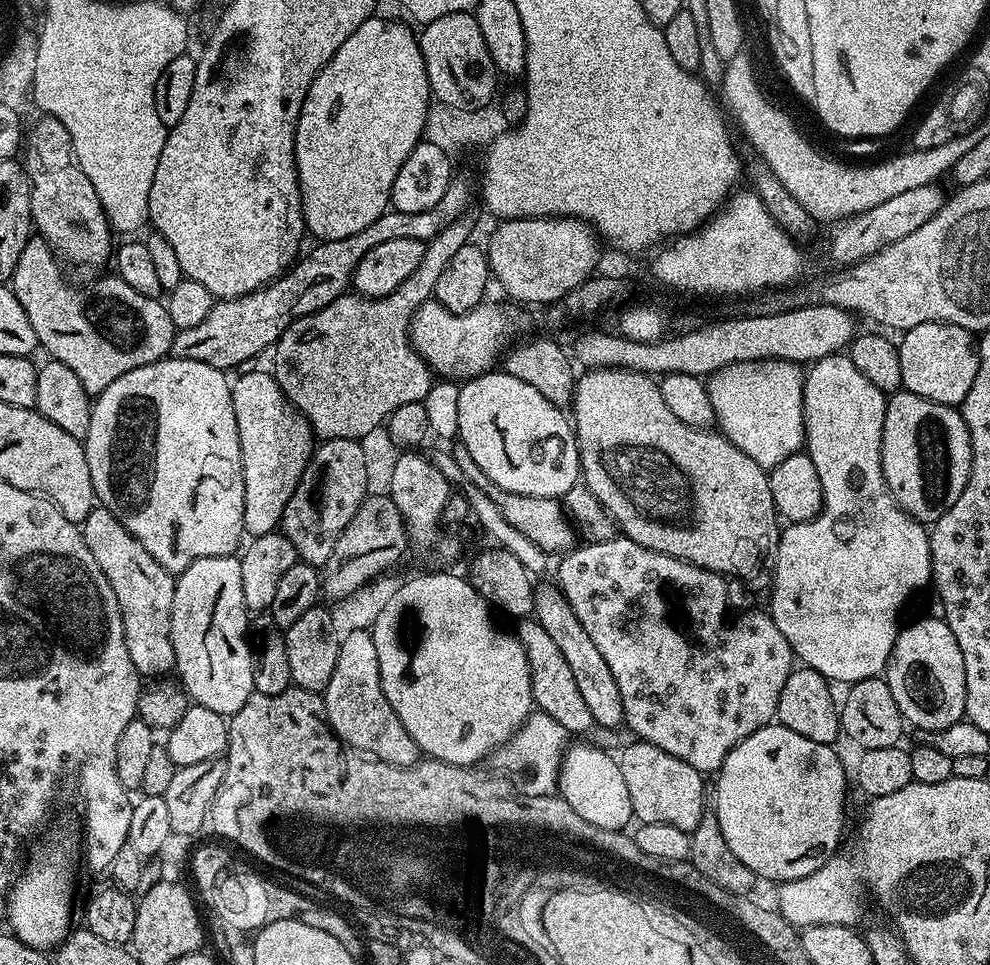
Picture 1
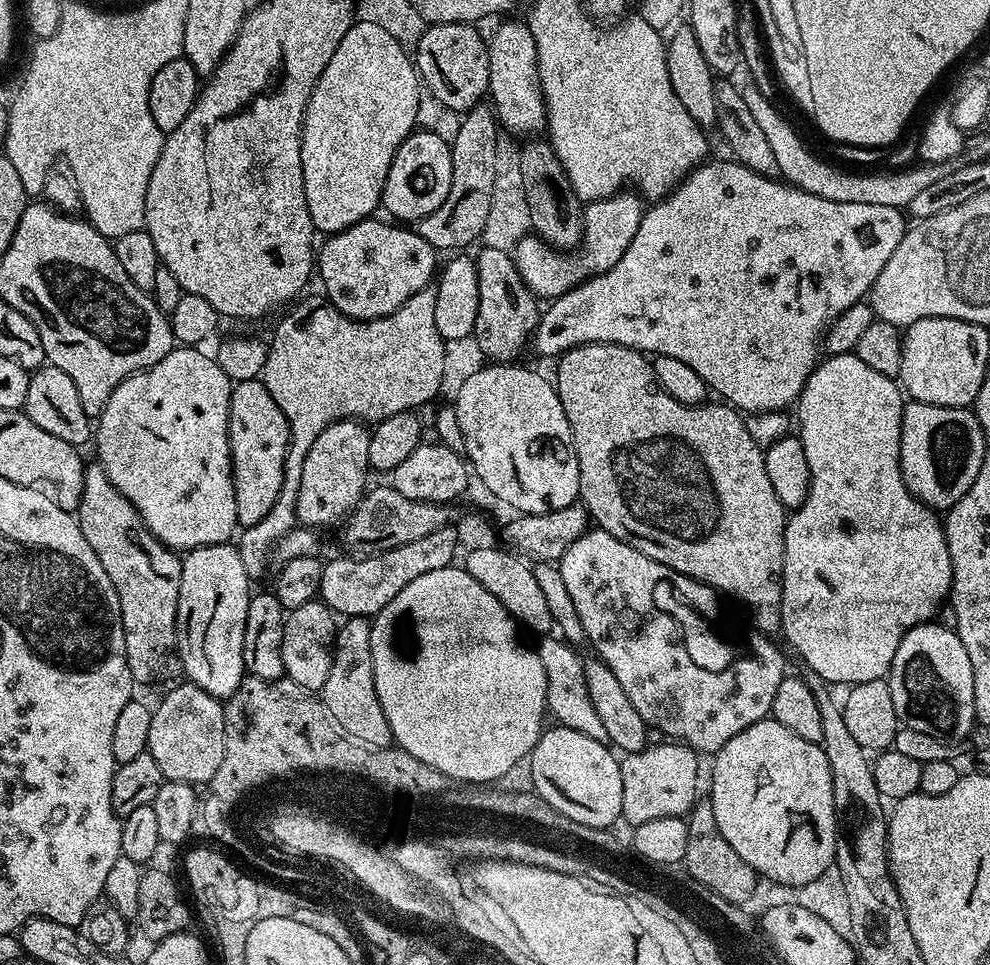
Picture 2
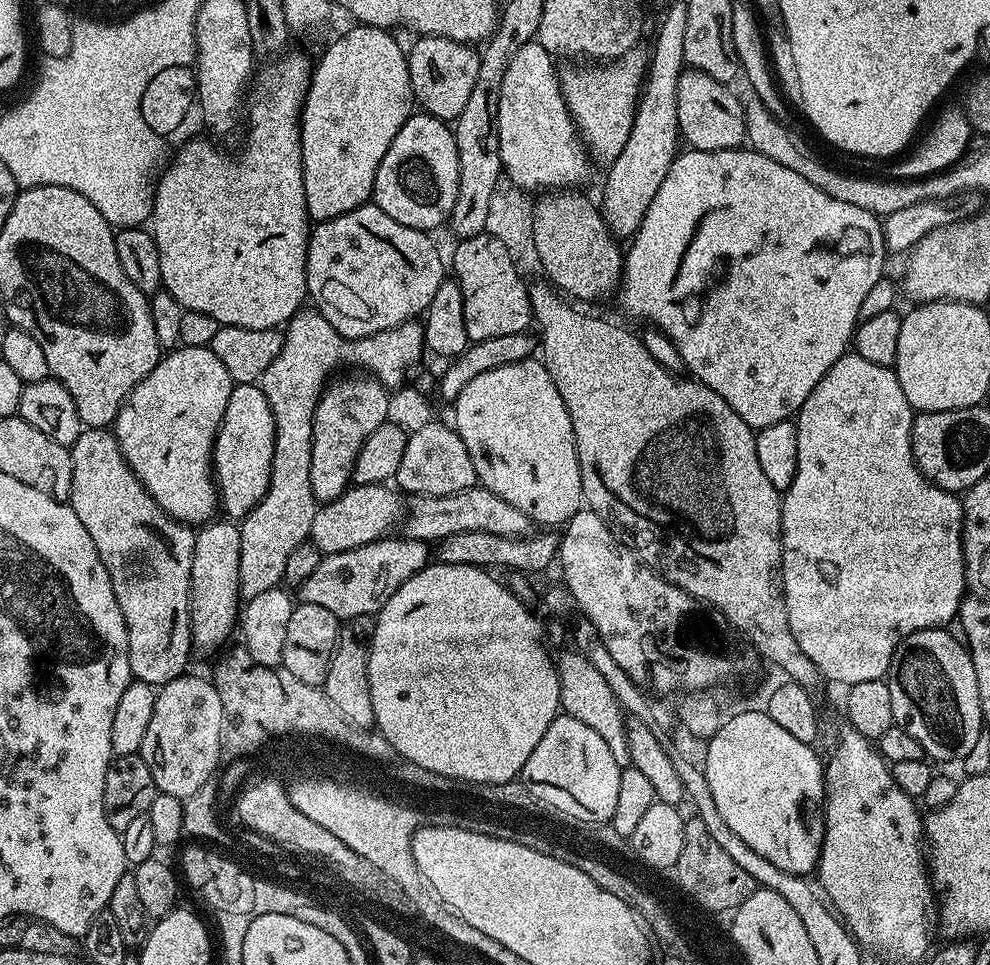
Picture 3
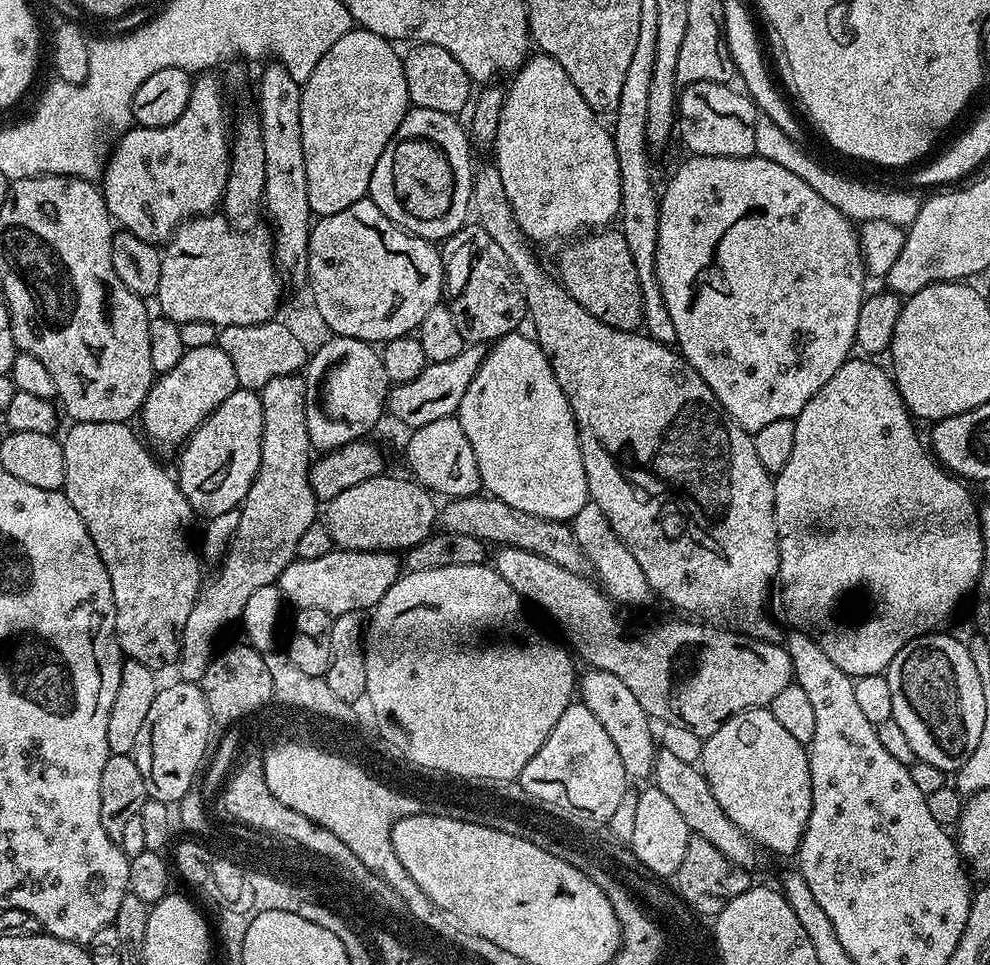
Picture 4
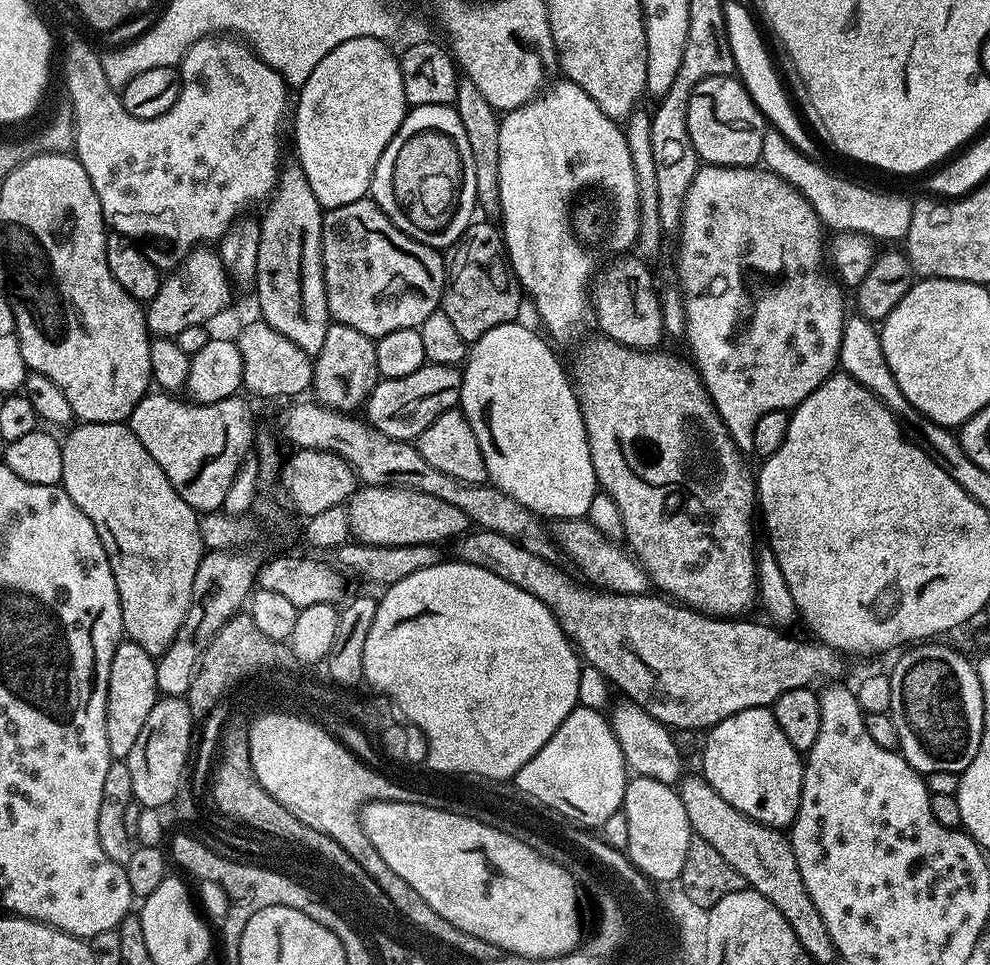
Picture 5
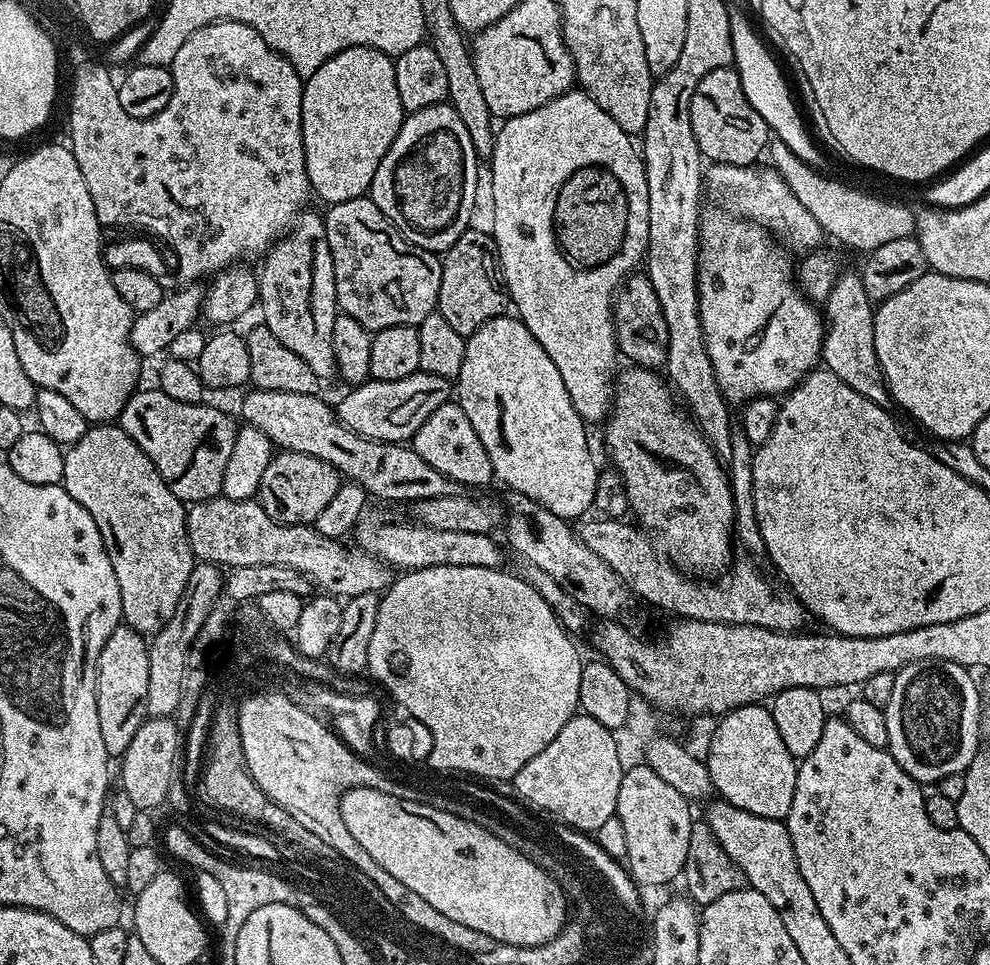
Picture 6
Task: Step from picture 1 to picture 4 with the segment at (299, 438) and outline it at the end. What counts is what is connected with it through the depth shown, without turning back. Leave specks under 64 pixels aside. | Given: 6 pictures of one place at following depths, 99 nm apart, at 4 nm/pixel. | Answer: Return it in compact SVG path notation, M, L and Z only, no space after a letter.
M237 387L214 409L179 449L180 465L174 468L182 494L193 513L204 518L224 514L243 504L262 458L262 402L259 392Z

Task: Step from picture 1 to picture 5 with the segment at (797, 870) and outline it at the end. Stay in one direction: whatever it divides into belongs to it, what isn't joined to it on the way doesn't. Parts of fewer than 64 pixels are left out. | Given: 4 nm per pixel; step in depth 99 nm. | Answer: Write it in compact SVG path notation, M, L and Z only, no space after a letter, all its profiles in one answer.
M771 707L742 710L712 728L704 740L702 775L734 810L769 828L787 829L795 820L804 785L804 760L782 734Z

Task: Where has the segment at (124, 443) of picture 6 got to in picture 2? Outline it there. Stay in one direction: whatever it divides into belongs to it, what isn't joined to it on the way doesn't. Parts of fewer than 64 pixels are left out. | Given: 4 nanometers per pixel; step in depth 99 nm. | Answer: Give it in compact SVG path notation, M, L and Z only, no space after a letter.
M87 465L82 486L78 519L90 550L98 554L102 570L106 570L118 594L126 662L137 685L160 684L164 676L160 667L168 655L177 651L176 615L178 614L179 580L182 578L181 557L168 548L144 524L134 506L106 478L104 465Z

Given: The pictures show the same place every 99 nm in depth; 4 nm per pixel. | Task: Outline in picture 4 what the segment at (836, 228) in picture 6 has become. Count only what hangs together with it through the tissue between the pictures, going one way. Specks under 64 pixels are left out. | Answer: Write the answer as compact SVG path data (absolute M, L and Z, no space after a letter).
M763 114L756 117L756 152L762 158L770 162L778 162L778 166L786 166L786 170L798 174L802 182L810 182L834 210L838 210L842 215L848 217L853 222L863 222L882 218L882 222L894 222L901 226L907 226L918 218L921 197L911 196L908 192L895 192L892 188L875 188L872 184L863 184L860 180L851 180L848 176L839 176L836 172L831 172L828 168L823 168L816 160L811 160L806 153L800 149L801 145L786 136L777 123Z

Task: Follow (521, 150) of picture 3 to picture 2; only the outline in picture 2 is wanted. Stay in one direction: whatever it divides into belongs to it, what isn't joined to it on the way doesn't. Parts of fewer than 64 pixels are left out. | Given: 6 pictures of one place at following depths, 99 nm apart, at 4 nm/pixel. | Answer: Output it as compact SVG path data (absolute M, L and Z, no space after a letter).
M523 19L508 20L496 28L496 33L488 40L488 57L490 58L490 82L488 96L494 109L499 127L516 138L528 138L545 127L544 95L538 78L538 46L534 46L534 34L530 34Z

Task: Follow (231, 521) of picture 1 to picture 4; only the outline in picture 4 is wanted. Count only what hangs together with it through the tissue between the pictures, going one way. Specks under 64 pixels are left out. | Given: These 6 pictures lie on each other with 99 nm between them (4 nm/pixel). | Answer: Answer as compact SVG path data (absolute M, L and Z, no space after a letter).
M211 344L201 348L189 348L185 351L182 362L174 366L174 370L163 373L153 383L138 413L141 424L139 427L142 432L144 427L143 435L149 441L152 439L158 447L179 449L192 435L193 430L219 404L226 402L226 398L230 398L230 394L235 392L237 387L234 366L231 365L230 358L222 354L219 346Z

